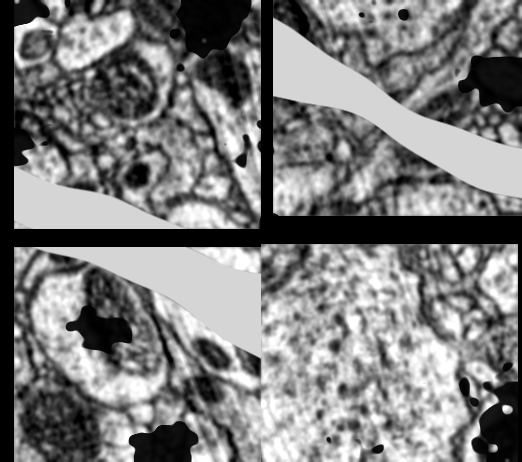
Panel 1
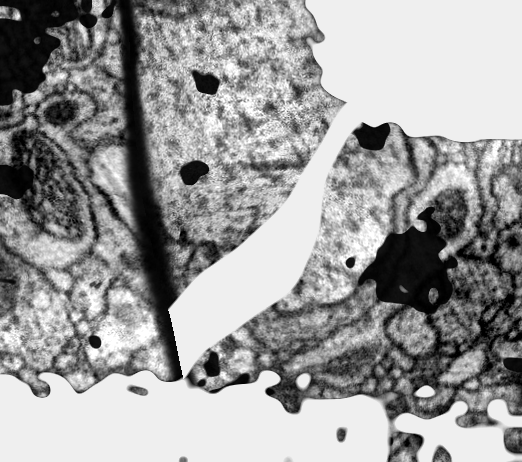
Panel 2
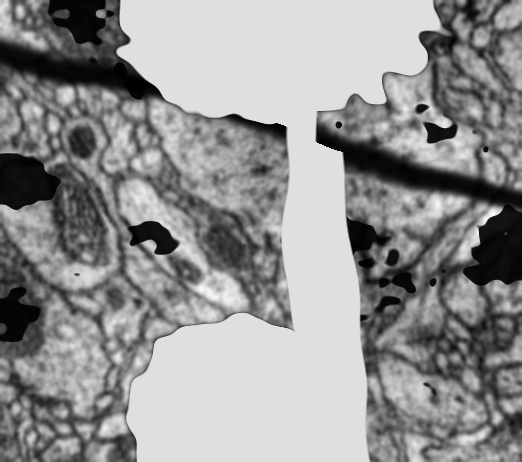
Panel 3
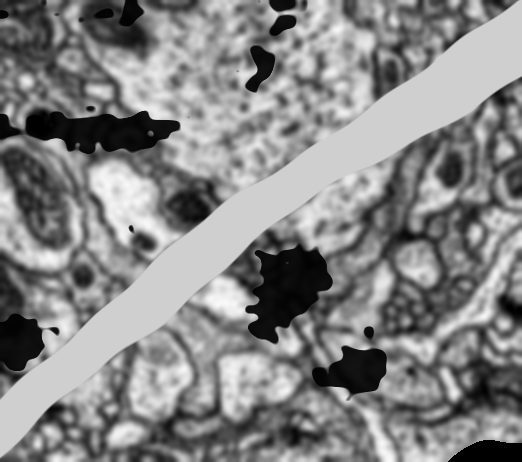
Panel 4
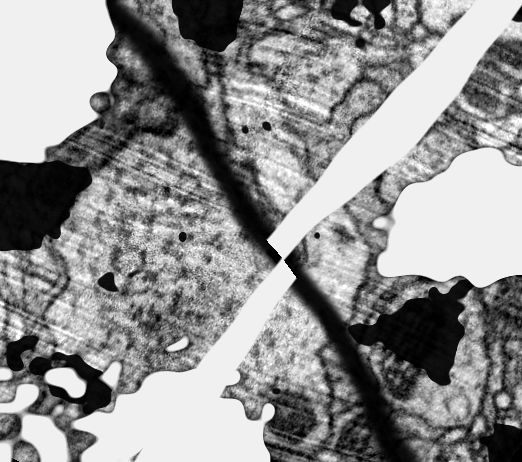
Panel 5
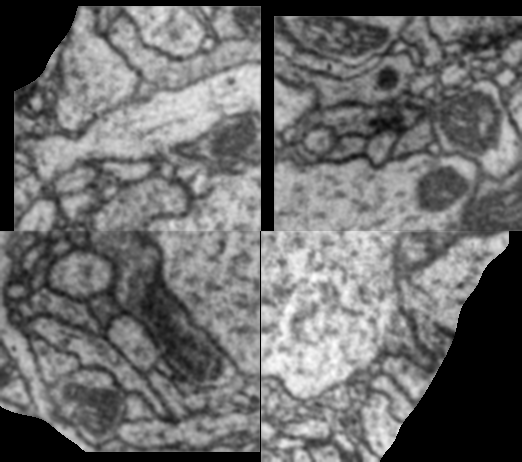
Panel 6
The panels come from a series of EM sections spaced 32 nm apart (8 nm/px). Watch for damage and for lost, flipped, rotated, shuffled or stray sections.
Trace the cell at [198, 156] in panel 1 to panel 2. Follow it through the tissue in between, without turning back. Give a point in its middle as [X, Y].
[115, 111]

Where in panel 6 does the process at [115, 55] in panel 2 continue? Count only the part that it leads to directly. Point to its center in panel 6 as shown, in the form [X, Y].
[414, 140]

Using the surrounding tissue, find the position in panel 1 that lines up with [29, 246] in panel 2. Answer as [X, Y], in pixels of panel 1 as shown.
[106, 386]

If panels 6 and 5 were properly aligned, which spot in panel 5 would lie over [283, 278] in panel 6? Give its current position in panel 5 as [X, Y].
[165, 279]

